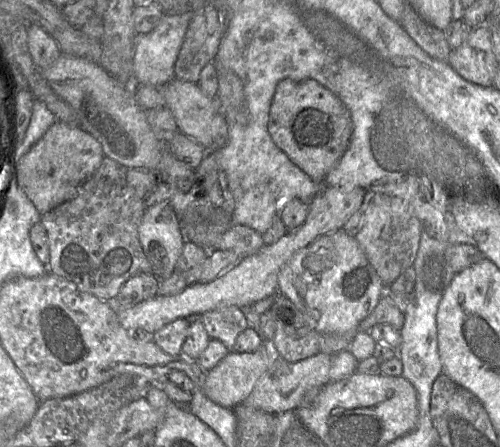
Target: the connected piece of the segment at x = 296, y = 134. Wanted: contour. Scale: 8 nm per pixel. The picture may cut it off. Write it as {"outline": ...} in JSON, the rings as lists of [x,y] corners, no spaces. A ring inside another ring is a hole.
{"outline":[[[314,79],[278,82],[271,103],[268,131],[277,147],[317,182],[336,165],[347,150],[353,133],[349,109],[341,99]]]}

